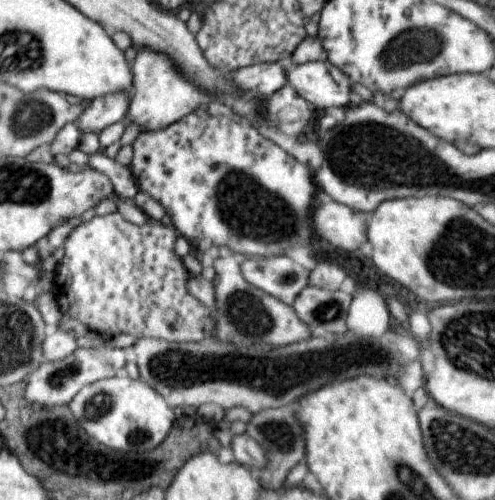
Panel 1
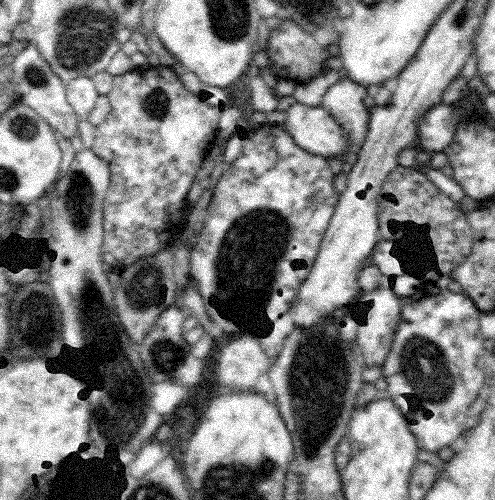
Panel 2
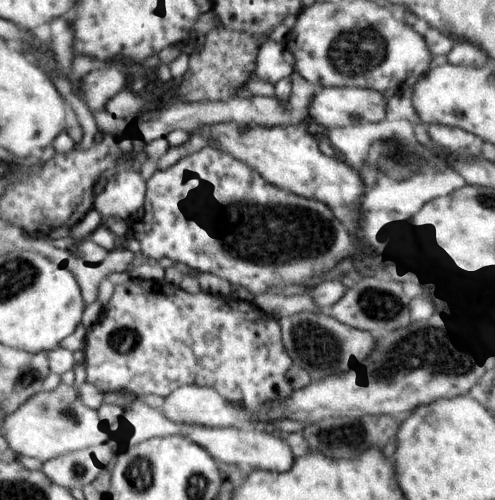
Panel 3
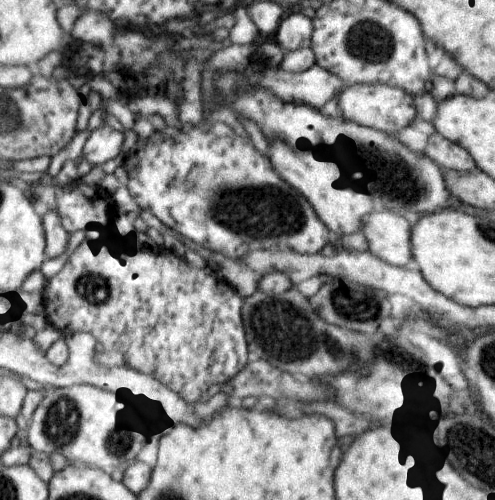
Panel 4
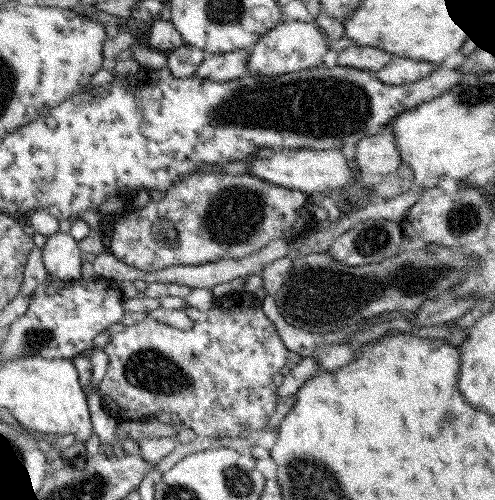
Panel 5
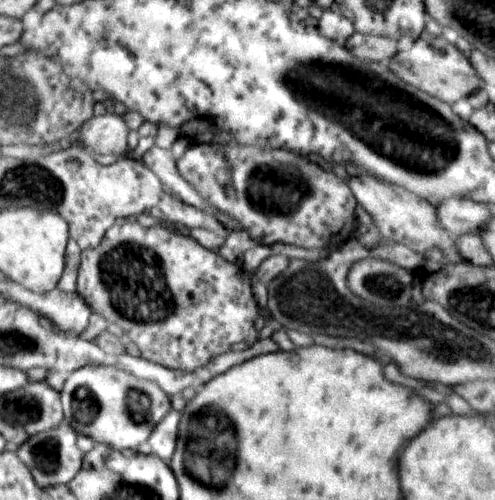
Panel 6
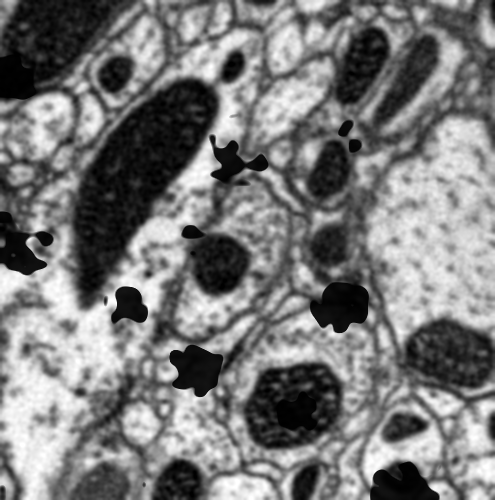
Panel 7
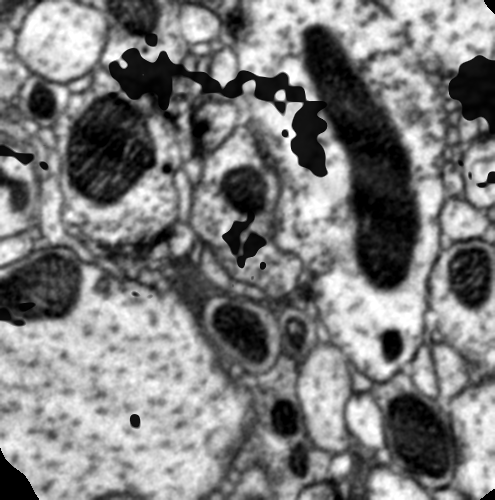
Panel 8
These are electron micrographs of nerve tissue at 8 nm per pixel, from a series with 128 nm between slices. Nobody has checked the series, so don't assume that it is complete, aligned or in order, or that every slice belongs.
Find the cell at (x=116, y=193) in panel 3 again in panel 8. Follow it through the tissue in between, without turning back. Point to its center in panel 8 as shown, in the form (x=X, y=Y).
(x=199, y=26)

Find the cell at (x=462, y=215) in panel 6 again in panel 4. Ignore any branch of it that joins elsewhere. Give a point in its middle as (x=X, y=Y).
(x=388, y=233)

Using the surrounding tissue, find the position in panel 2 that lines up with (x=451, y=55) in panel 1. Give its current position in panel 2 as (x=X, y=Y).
(x=434, y=429)

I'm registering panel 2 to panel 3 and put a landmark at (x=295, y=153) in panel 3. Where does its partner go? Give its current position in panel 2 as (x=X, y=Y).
(x=328, y=289)

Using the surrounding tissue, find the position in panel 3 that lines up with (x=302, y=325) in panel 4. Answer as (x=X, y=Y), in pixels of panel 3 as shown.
(x=342, y=336)

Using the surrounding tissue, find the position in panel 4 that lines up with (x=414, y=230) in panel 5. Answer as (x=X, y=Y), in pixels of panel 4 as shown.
(x=397, y=326)

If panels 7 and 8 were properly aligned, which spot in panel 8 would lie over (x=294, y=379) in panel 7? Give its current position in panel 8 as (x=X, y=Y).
(x=128, y=168)

